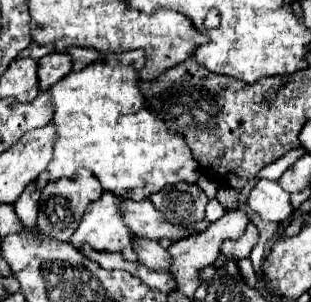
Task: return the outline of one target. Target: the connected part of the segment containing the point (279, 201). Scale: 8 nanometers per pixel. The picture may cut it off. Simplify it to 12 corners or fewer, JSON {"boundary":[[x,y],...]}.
{"boundary":[[259,180],[247,204],[267,222],[293,214],[279,180]]}

